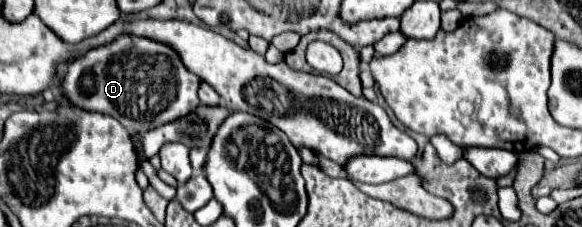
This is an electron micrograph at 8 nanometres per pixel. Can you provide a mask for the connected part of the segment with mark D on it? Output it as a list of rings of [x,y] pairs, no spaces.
[[[121,33],[109,45],[85,51],[85,55],[79,55],[71,63],[67,63],[67,71],[61,81],[61,91],[73,107],[111,115],[121,125],[125,125],[129,133],[135,131],[135,133],[143,135],[149,129],[167,125],[169,121],[177,121],[185,115],[193,113],[193,109],[197,109],[201,105],[201,101],[197,97],[197,85],[201,85],[201,83],[203,81],[197,75],[193,75],[189,69],[185,69],[185,65],[181,63],[181,59],[177,57],[177,51],[173,47],[169,47],[161,41],[153,41],[149,37]]]

